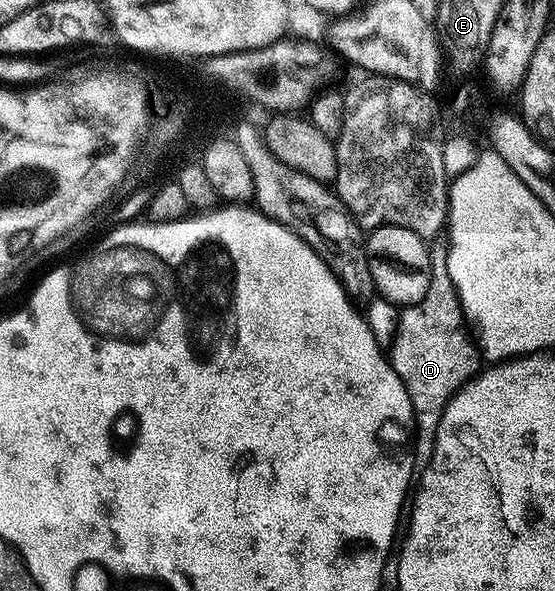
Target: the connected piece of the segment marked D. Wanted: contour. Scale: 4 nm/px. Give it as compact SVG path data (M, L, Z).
M436 237L430 243L429 292L425 292L425 296L416 306L406 307L402 311L403 319L400 320L396 330L394 327L389 347L390 361L401 376L401 380L409 392L409 400L415 409L413 462L419 468L426 466L431 458L435 447L435 433L443 415L443 407L468 380L475 377L480 369L479 362L481 363L478 345L473 341L472 335L465 325L463 305L459 302L455 285L449 276L448 249L449 242L446 237Z

